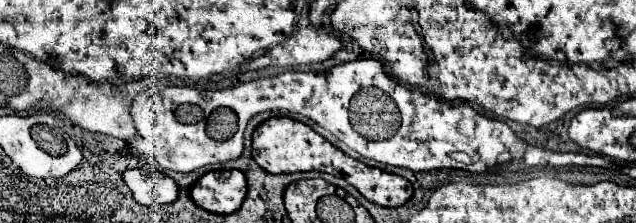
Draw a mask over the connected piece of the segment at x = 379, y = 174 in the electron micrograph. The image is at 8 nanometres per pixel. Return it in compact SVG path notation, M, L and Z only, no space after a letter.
M270 118L262 122L252 136L252 158L260 168L264 168L270 174L318 170L340 176L348 184L352 184L368 202L374 202L378 206L402 206L412 196L412 184L406 178L384 172L380 168L366 166L364 162L350 158L348 154L332 146L328 140L324 140L320 134L316 134L310 126L292 118Z

